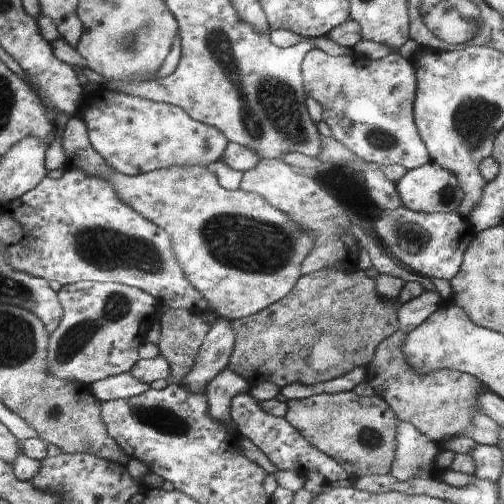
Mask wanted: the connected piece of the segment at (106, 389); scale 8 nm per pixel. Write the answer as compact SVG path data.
M128 372L91 383L90 388L92 393L99 398L99 401L113 401L140 396L140 394L150 390L151 386L141 380L136 380Z

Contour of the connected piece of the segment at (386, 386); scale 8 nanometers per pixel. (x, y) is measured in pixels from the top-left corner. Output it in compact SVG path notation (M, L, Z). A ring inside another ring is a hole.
M398 329L378 344L366 369L366 384L374 390L374 395L388 403L400 421L413 424L435 443L448 442L454 436L470 438L474 432L472 420L476 418L476 412L480 412L480 392L488 392L488 388L470 374L456 370L418 372L404 356L402 346L406 336L408 333Z

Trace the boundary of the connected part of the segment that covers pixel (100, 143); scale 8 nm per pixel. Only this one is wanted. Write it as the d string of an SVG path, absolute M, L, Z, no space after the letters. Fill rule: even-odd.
M103 86L87 90L78 110L76 113L86 122L91 144L96 152L99 152L114 170L128 176L136 176L170 166L215 166L229 143L218 128L190 118L185 110L176 105L126 96L126 94L106 90Z

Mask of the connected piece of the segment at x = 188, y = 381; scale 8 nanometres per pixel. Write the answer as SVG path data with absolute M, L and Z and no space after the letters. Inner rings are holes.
M216 318L216 322L208 330L192 370L182 380L182 385L188 388L188 392L194 392L194 394L205 392L206 385L224 368L227 368L228 358L236 342L236 336L230 324L232 321L226 318Z

